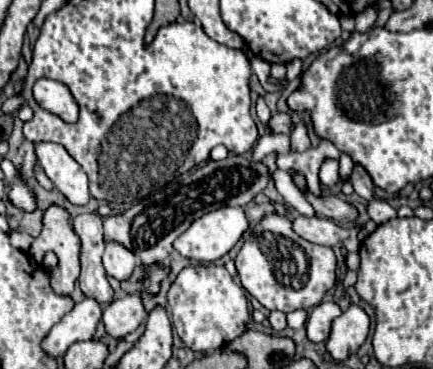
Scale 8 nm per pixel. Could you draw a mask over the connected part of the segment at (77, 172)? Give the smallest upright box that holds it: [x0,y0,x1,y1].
[35,143,91,205]

